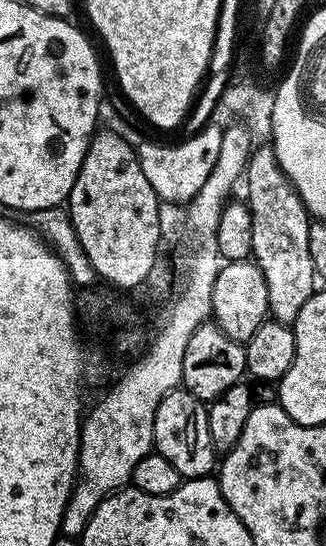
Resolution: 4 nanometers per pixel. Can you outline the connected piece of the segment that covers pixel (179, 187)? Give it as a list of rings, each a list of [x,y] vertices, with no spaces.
[[[212,123],[190,139],[176,145],[156,145],[141,142],[137,146],[142,171],[145,172],[146,179],[149,180],[161,202],[187,205],[192,201],[214,168],[219,156],[223,133],[221,124]]]

